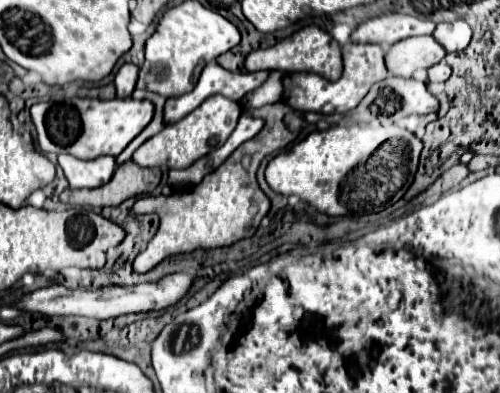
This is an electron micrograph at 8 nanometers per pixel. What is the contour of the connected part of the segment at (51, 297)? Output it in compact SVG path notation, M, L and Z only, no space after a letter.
M174 273L174 275L168 275L168 277L160 279L158 283L132 285L132 287L110 285L110 287L102 287L98 291L72 291L72 289L66 289L62 285L52 285L52 287L44 287L44 289L38 289L38 291L22 297L18 307L24 309L24 311L48 315L48 317L52 317L52 315L82 315L82 317L110 319L110 317L118 317L118 315L124 315L124 313L158 311L158 309L170 307L188 291L190 283L192 283L192 279L188 275Z

